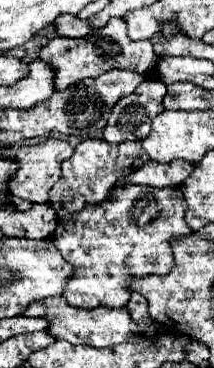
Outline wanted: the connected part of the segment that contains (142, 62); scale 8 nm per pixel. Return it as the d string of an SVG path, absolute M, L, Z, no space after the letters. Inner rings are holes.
M111 18L105 28L93 30L91 38L53 38L41 52L39 58L53 64L57 68L55 76L55 90L65 90L67 86L85 80L85 78L97 78L103 72L109 72L113 68L121 70L133 70L143 74L151 66L157 64L157 56L151 48L149 40L131 40L127 36L127 26L121 18Z

